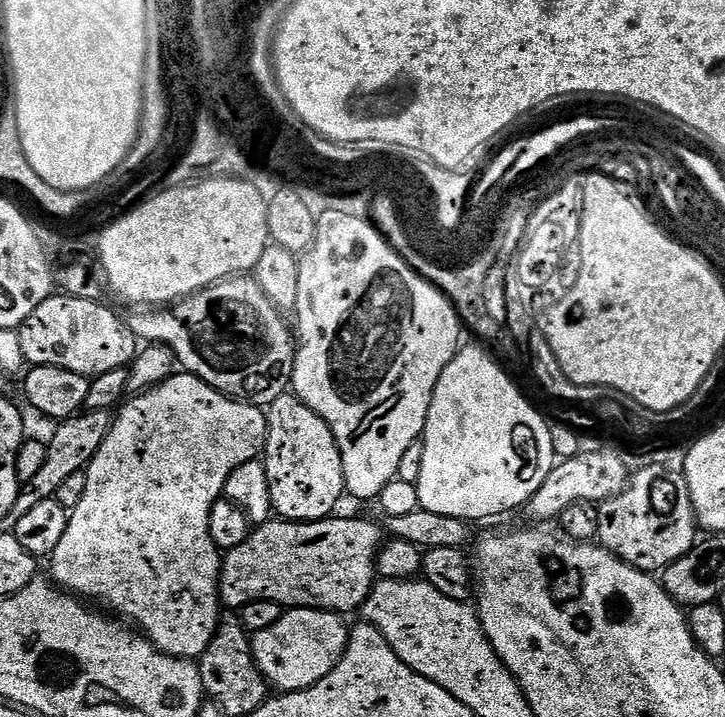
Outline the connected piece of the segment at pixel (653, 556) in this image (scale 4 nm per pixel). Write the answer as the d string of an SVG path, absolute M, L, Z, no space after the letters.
M652 465L633 471L623 492L599 505L597 537L600 547L622 562L649 574L663 573L698 542L698 525L683 472Z

